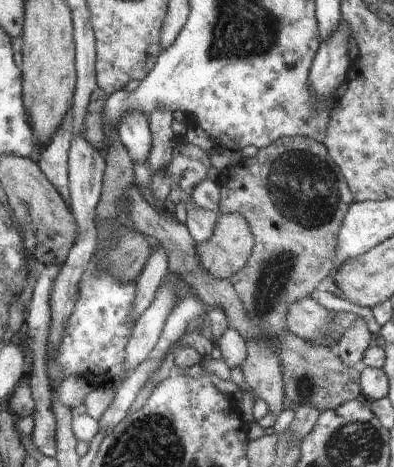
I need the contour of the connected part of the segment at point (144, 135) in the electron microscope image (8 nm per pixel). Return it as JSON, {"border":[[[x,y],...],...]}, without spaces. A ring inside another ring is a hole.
{"border":[[[131,111],[119,119],[116,131],[132,161],[145,163],[152,147],[148,116],[141,111]]]}

